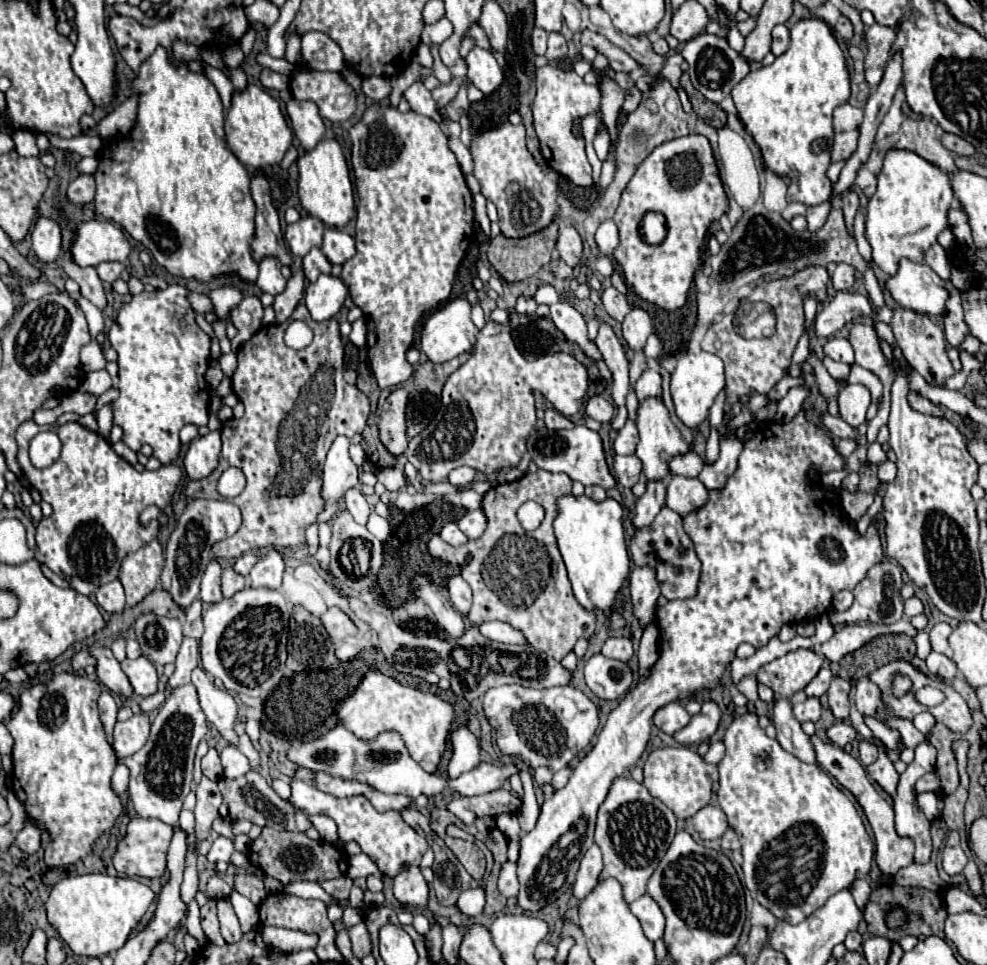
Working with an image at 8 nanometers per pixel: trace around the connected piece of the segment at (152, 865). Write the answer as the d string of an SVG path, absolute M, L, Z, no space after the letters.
M132 817L126 827L126 835L112 857L114 869L128 877L162 877L166 871L166 853L172 841L172 833L174 827L162 823L160 819Z

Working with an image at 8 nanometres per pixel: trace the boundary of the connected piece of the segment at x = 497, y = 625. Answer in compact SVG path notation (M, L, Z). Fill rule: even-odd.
M490 621L490 623L482 623L480 625L482 635L490 641L498 641L498 643L516 643L516 645L528 645L528 639L524 637L524 633L520 633L518 629L514 629L508 623L502 621Z

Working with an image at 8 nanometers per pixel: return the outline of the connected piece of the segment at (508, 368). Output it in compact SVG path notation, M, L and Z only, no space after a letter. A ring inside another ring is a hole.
M488 321L478 333L478 341L468 361L445 382L442 389L444 409L438 409L434 421L410 439L404 453L406 459L432 483L446 481L448 473L460 465L468 465L484 475L516 467L526 453L526 437L536 423L534 389L562 415L570 417L584 407L588 371L580 361L563 352L543 354L529 361L514 347L508 325Z

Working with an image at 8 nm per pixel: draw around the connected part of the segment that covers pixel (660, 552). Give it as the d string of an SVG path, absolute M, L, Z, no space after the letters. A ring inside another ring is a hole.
M662 507L650 529L636 531L630 545L630 555L636 565L650 565L656 569L660 591L668 601L692 599L698 593L700 561L694 551L694 543L682 529L682 517L678 517L678 513L674 513L672 509Z

